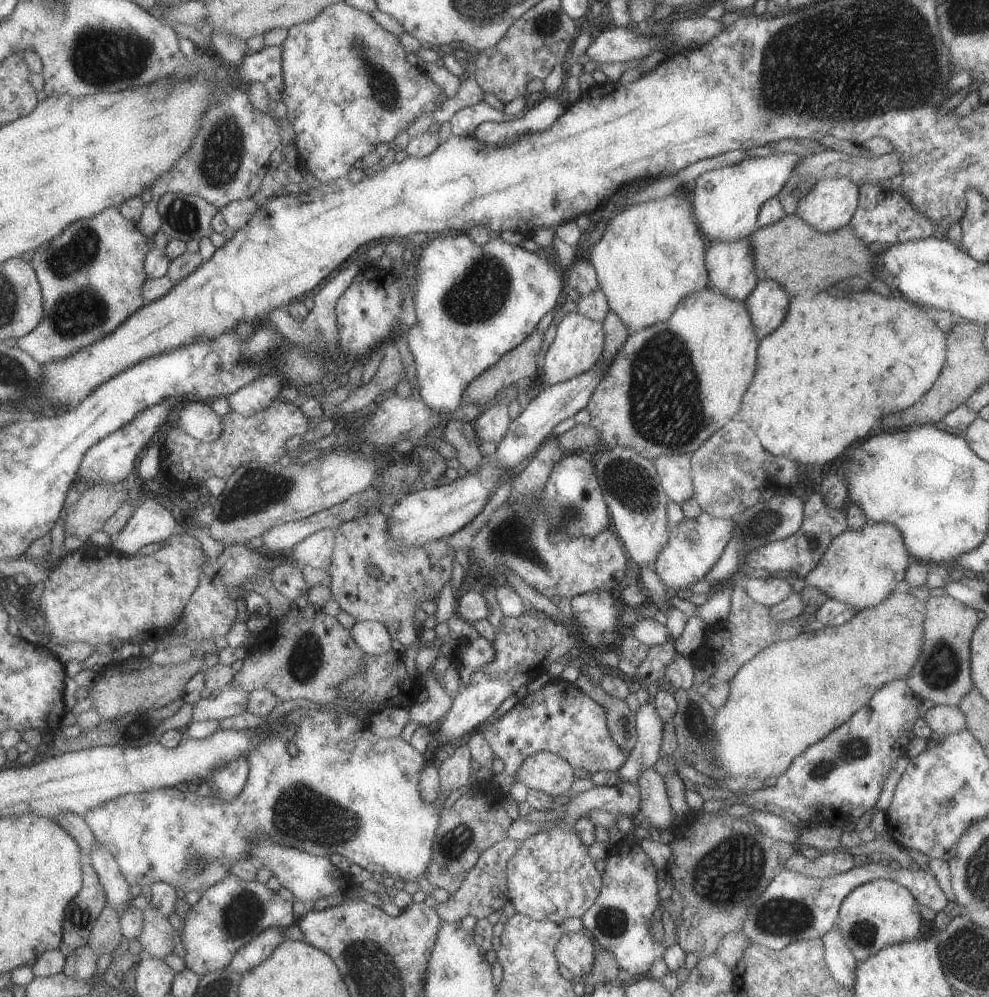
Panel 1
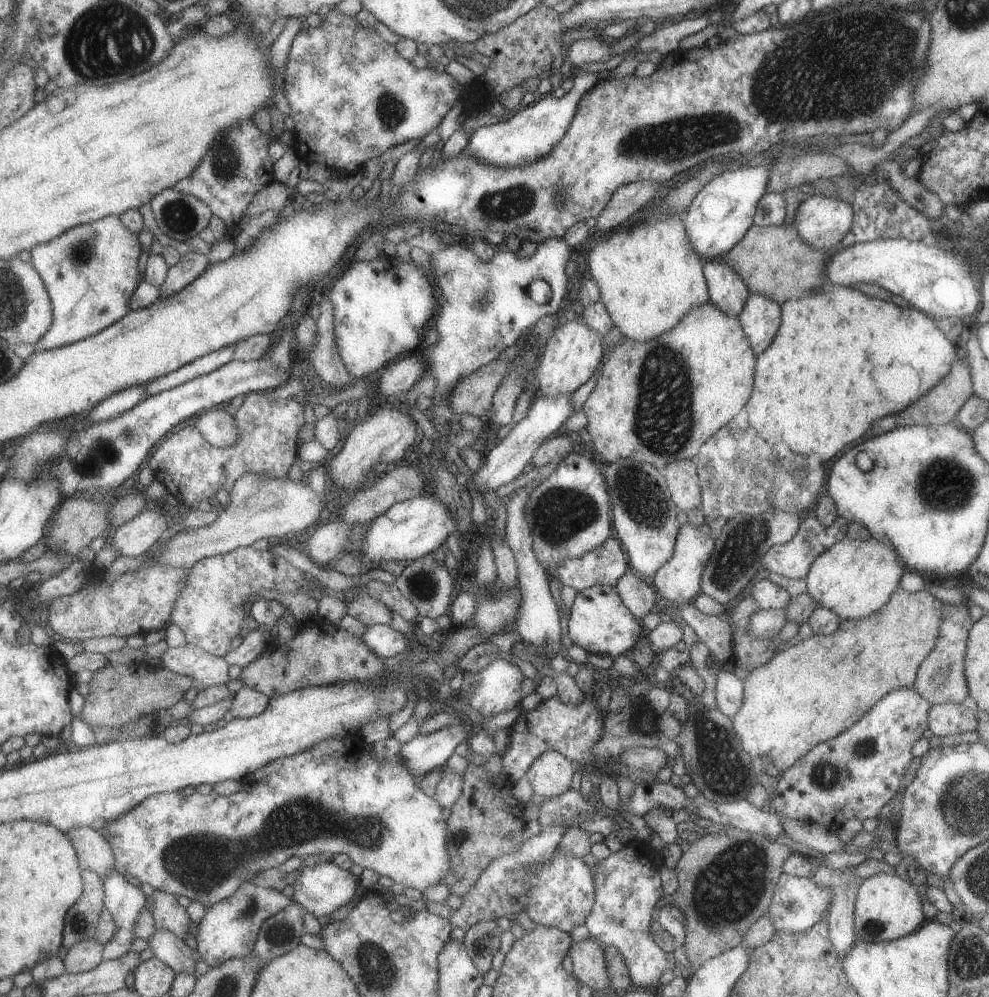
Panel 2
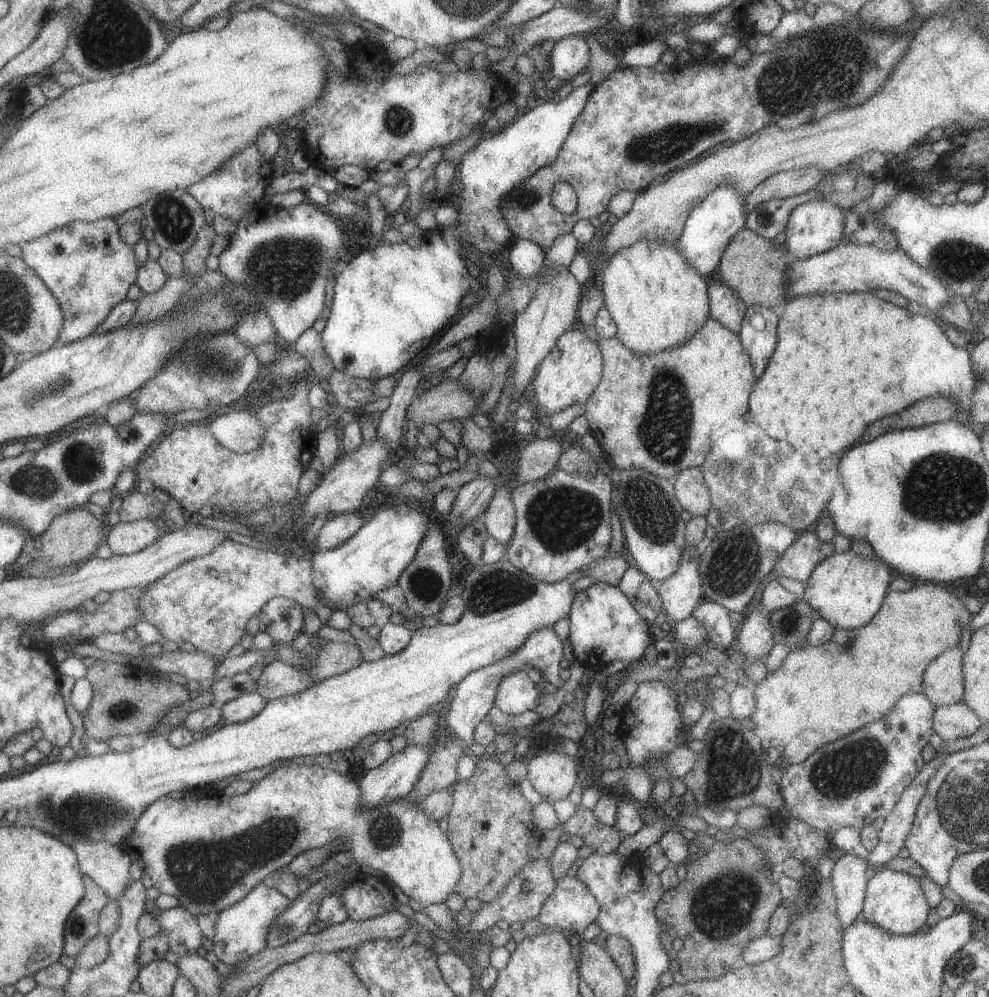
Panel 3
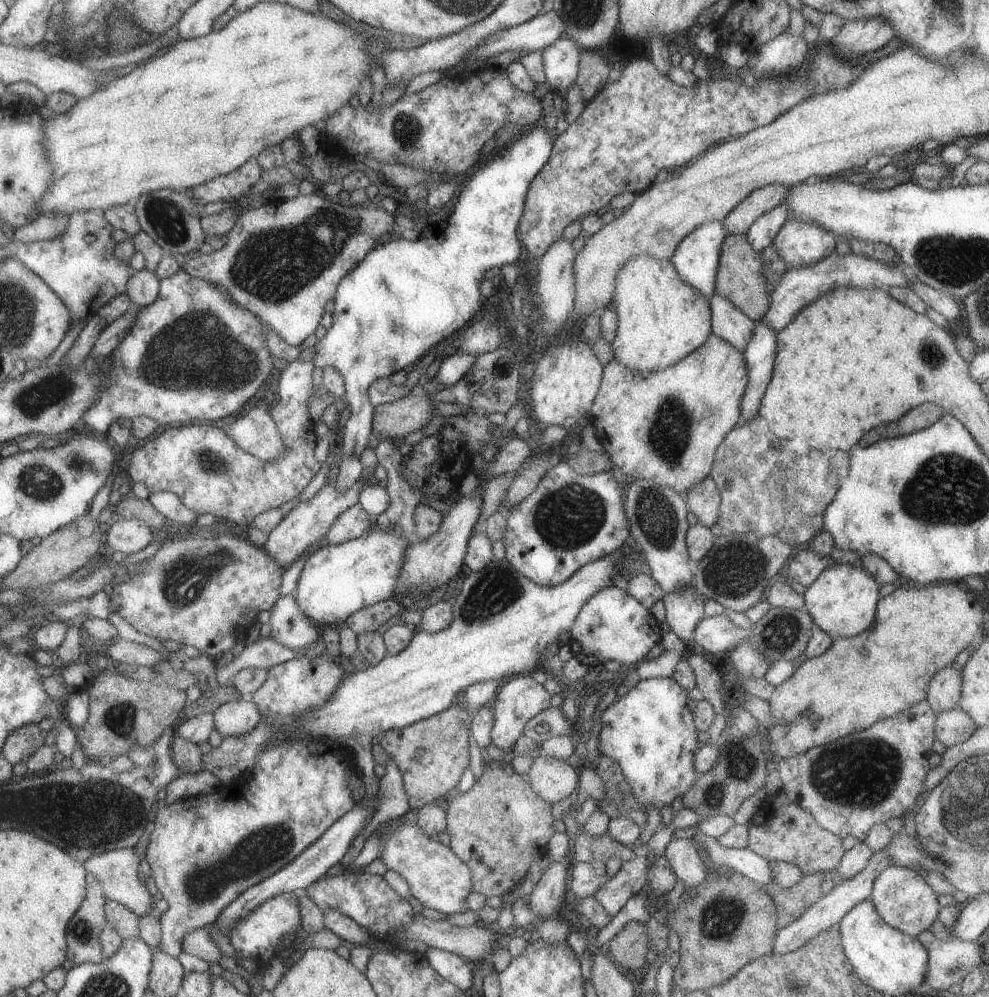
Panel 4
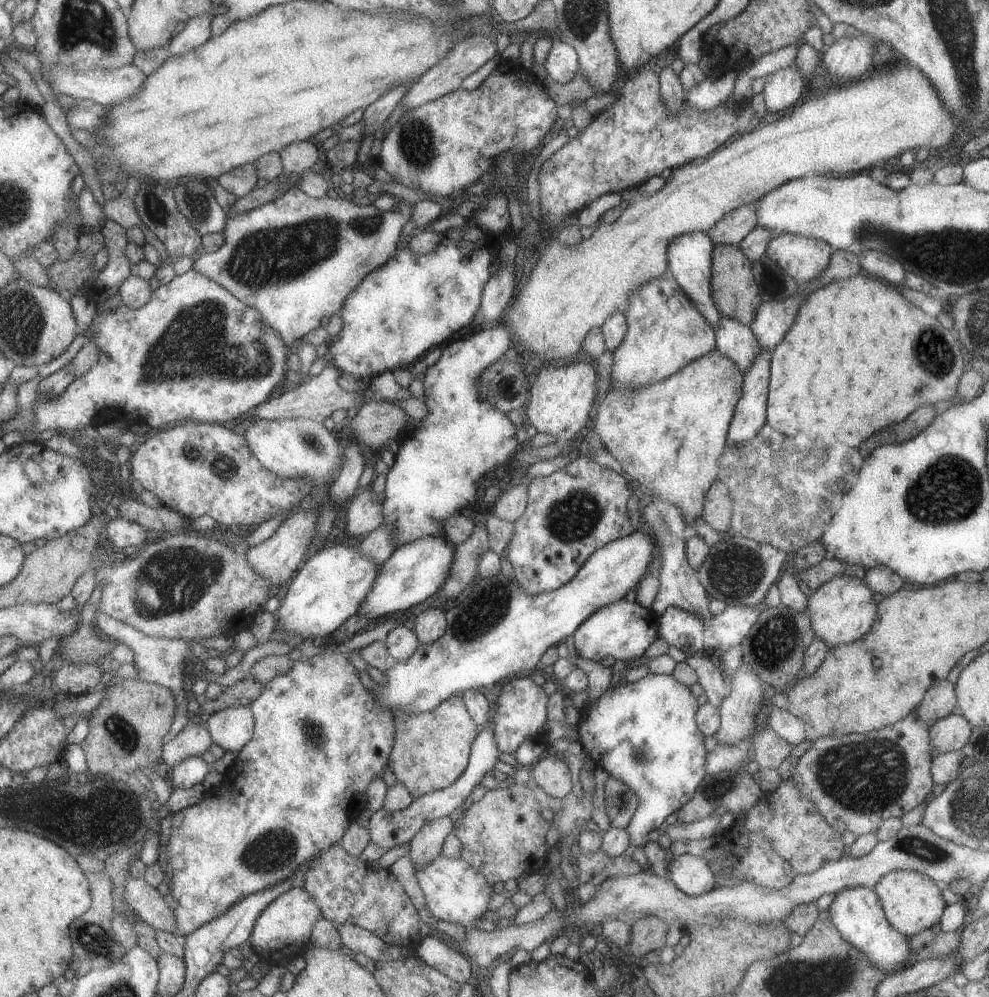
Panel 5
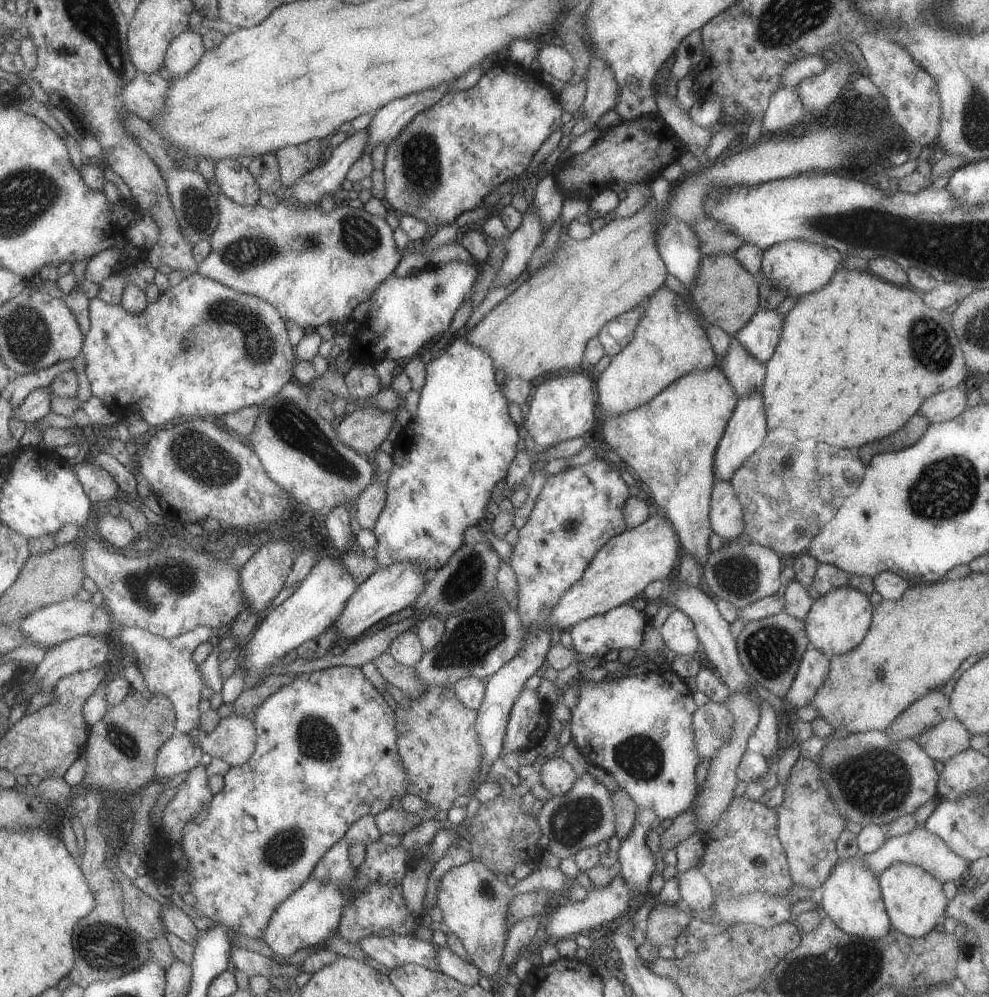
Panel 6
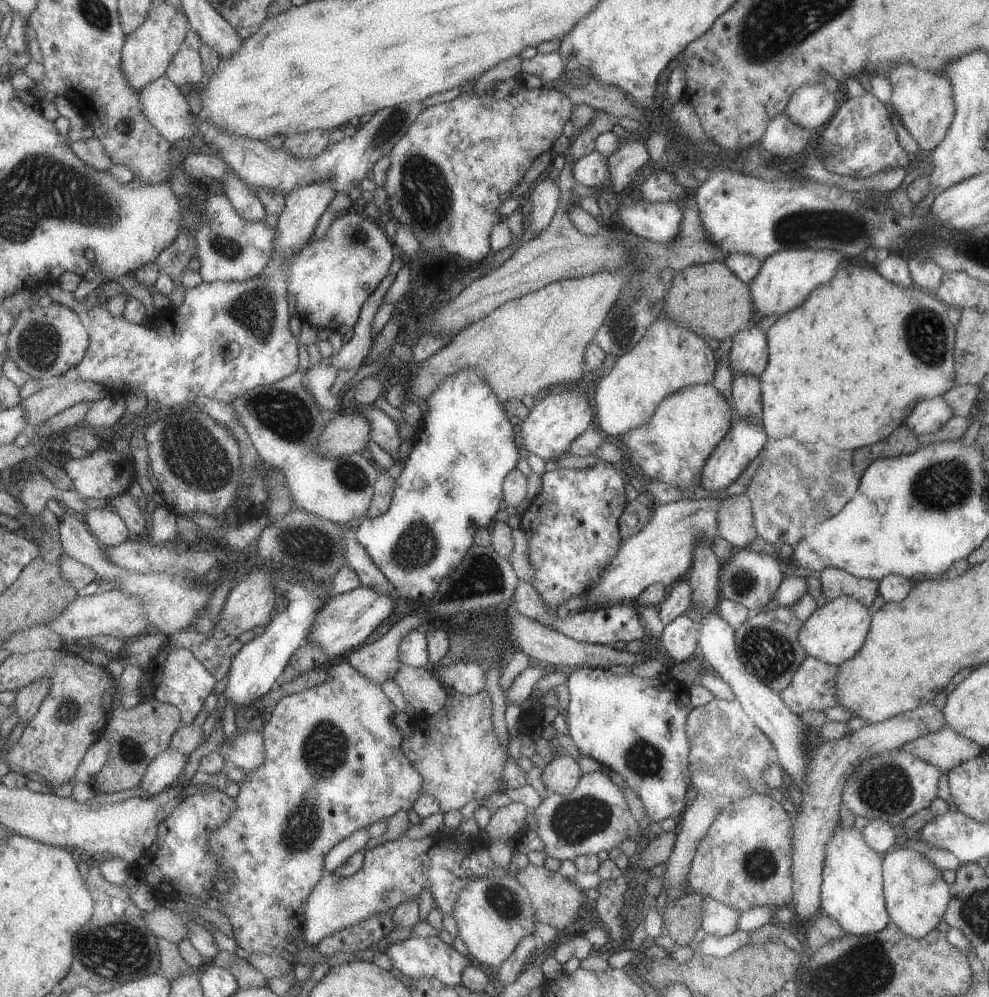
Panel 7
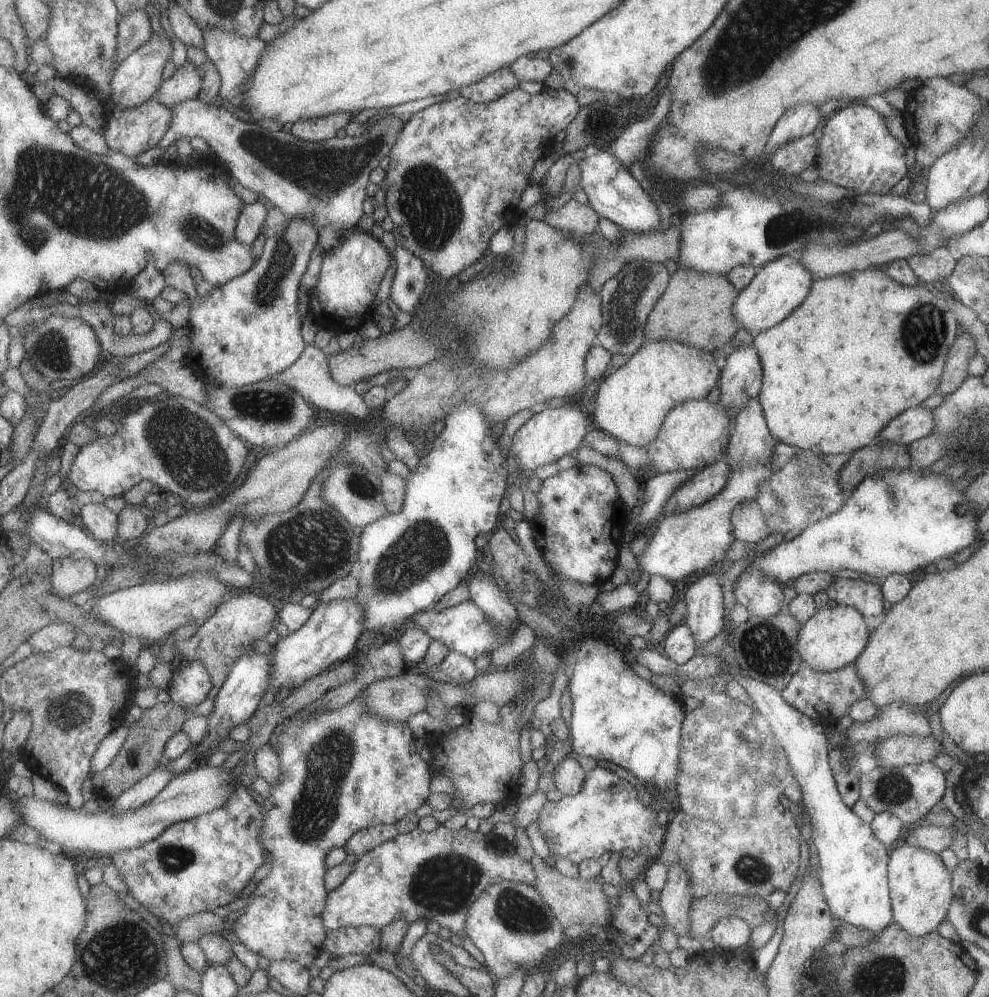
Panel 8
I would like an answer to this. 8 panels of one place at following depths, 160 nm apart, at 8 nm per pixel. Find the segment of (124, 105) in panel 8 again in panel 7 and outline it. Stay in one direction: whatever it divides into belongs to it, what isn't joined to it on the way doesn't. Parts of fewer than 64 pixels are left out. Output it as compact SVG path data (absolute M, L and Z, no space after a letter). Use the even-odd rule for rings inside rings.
M162 3L148 10L147 18L142 25L126 38L122 54L122 69L133 90L140 91L157 77L167 73L172 58L183 45L183 38L188 29L188 19L170 5Z

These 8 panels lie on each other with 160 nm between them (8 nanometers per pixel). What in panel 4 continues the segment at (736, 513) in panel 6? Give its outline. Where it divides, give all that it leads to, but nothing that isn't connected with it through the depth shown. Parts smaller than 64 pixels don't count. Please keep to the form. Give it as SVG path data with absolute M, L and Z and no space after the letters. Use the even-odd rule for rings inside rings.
M707 475L691 485L686 492L685 502L689 504L698 523L708 528L715 524L719 514L720 494L714 480Z

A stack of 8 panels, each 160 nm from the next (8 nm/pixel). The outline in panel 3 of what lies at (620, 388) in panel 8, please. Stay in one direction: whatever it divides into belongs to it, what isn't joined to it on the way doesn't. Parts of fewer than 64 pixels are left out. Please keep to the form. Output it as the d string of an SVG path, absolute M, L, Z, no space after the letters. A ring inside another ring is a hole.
M641 239L620 248L606 263L599 264L596 283L604 296L604 307L616 326L615 338L635 354L650 355L683 345L709 317L706 280L682 256L675 245L659 245Z

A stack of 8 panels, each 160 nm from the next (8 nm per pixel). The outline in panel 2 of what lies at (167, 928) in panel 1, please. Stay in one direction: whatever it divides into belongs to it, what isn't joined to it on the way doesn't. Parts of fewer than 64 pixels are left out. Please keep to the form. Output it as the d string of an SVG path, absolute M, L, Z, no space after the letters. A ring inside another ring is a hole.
M156 928L147 943L153 957L172 967L176 974L193 975L196 963L193 959L193 951L171 932Z

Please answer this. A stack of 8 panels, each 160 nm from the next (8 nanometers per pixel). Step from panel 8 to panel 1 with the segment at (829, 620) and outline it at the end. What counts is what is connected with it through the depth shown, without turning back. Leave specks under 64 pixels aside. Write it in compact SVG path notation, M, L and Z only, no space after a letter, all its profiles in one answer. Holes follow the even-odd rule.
M867 520L862 529L848 529L833 538L819 562L804 576L803 580L807 585L819 589L827 599L835 599L855 610L870 609L901 588L911 559L901 540L901 533L895 525Z

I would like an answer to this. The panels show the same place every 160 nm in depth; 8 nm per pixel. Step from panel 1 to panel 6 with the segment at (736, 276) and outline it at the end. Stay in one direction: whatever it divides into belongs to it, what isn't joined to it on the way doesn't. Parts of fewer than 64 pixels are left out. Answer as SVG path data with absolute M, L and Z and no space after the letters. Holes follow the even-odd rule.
M733 337L723 355L721 366L737 398L762 391L765 365L755 360Z

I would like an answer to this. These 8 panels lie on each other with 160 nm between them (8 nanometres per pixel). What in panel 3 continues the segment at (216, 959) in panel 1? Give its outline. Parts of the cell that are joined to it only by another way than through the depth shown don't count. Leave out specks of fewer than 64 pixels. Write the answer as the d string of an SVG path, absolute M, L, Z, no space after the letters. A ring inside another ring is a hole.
M263 882L255 885L239 902L228 906L226 909L220 910L213 916L214 921L214 936L212 940L212 952L219 961L225 964L231 964L235 967L248 959L255 953L261 952L266 946L266 936L268 935L269 927L272 925L277 915L286 910L290 905L290 900L283 896L278 890L272 886L268 887Z

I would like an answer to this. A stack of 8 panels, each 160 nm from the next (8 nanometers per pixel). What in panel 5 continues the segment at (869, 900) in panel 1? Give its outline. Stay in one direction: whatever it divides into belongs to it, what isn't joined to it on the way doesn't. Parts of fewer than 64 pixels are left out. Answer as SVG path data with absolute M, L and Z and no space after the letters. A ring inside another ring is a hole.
M891 871L885 873L877 884L874 884L873 889L881 903L887 922L897 932L909 937L931 928L935 922L940 920L946 905L941 897L940 887L922 872Z

